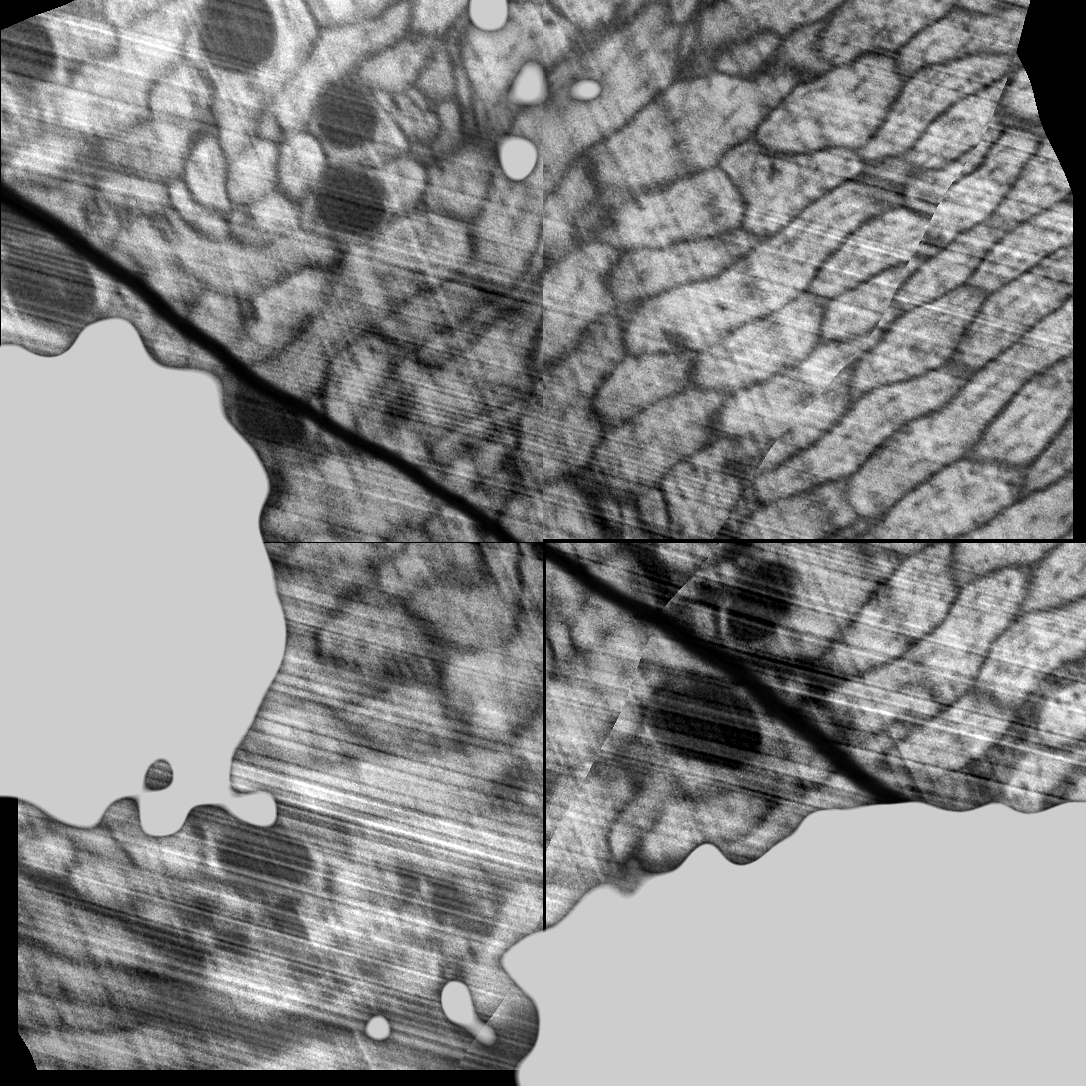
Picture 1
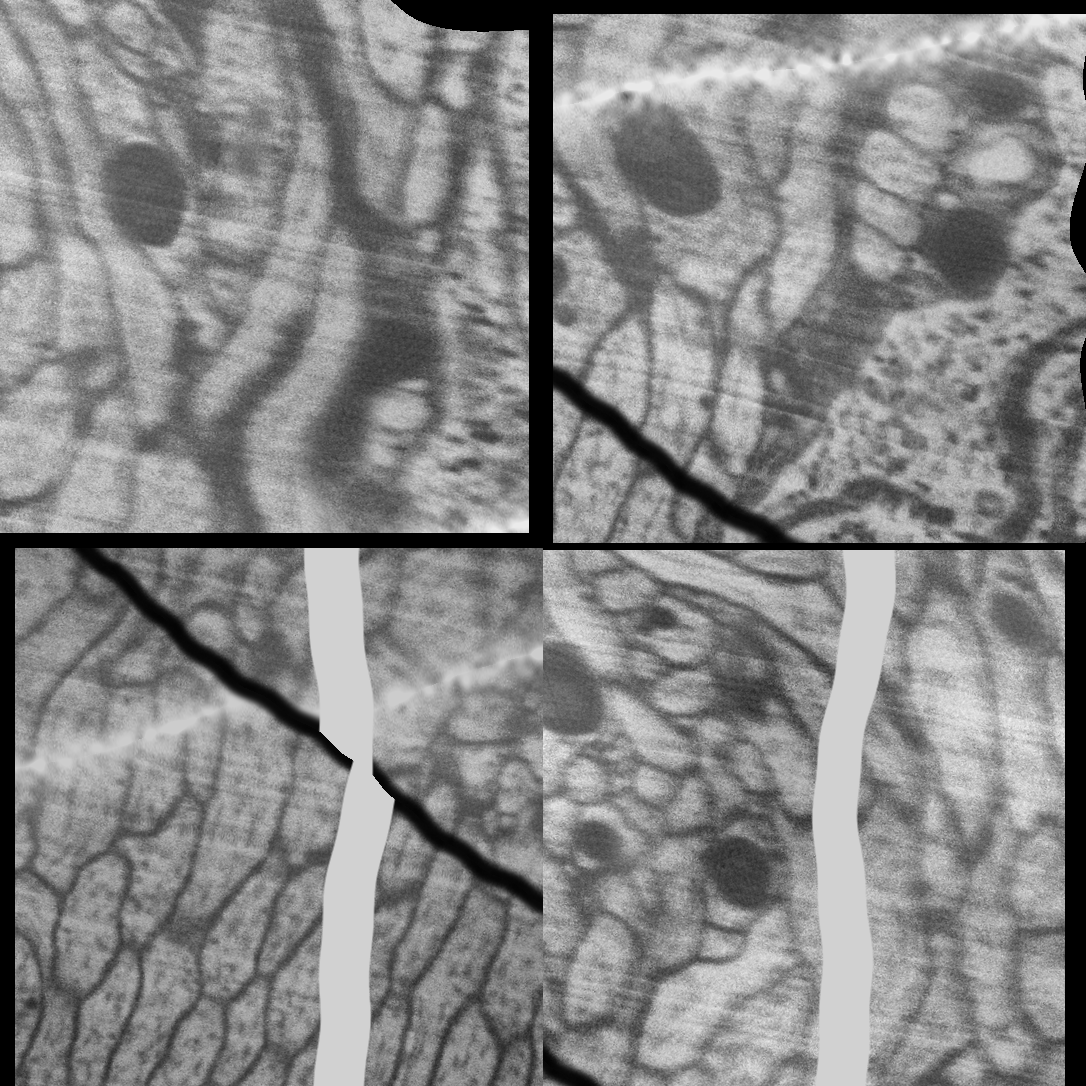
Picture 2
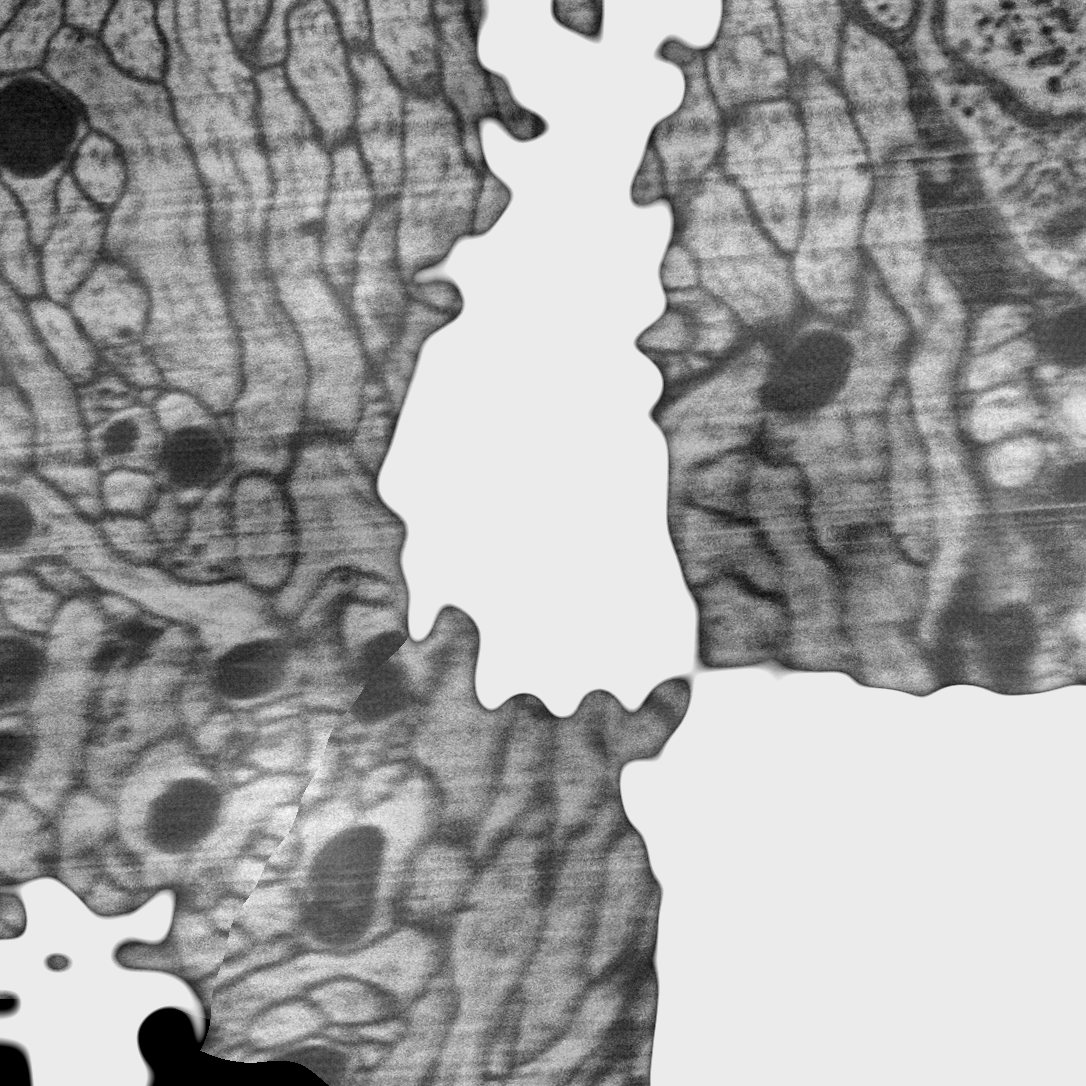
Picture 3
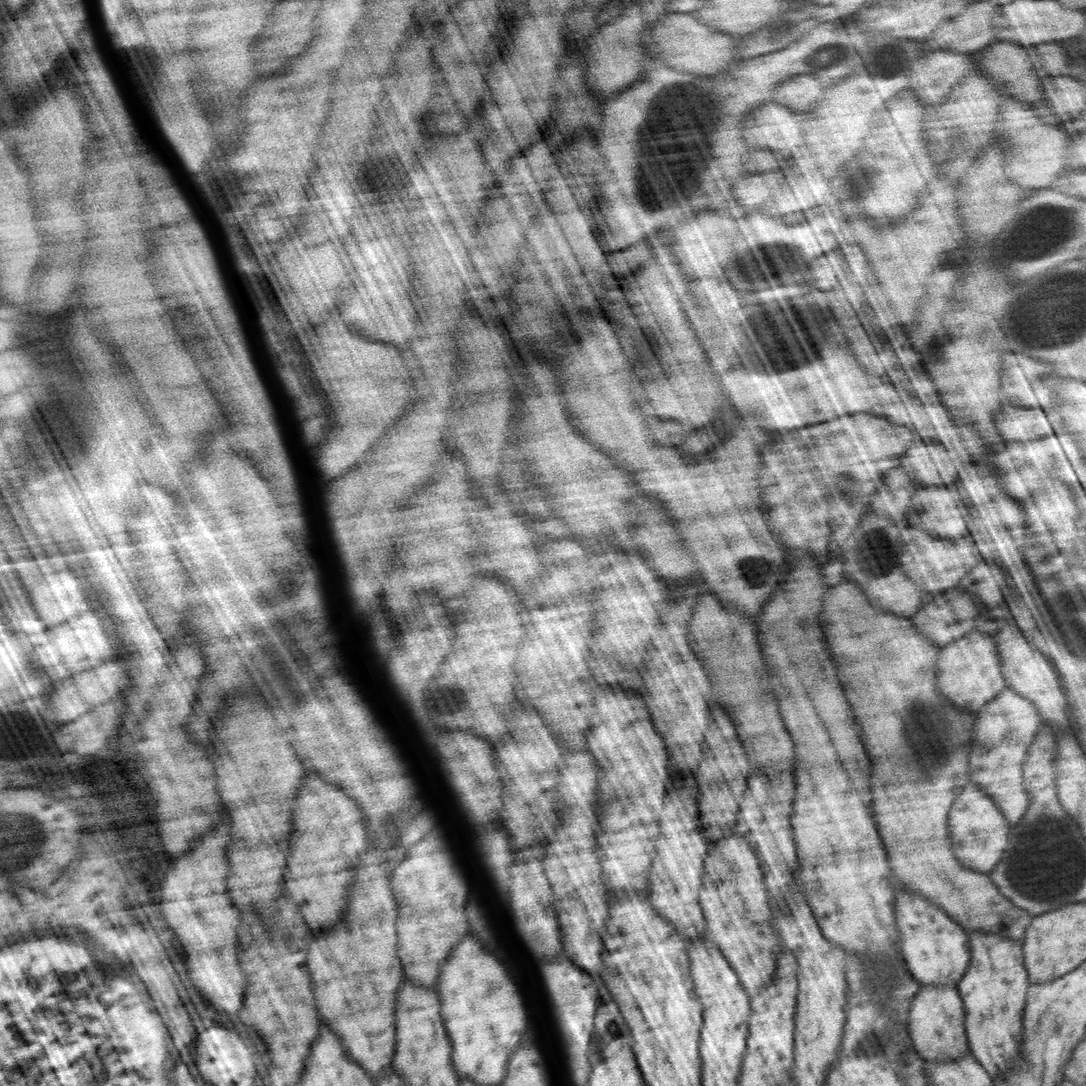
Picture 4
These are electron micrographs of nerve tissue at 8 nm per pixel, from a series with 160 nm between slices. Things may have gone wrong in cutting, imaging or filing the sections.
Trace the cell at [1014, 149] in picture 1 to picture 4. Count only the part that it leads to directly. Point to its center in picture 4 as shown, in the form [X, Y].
[615, 1085]

